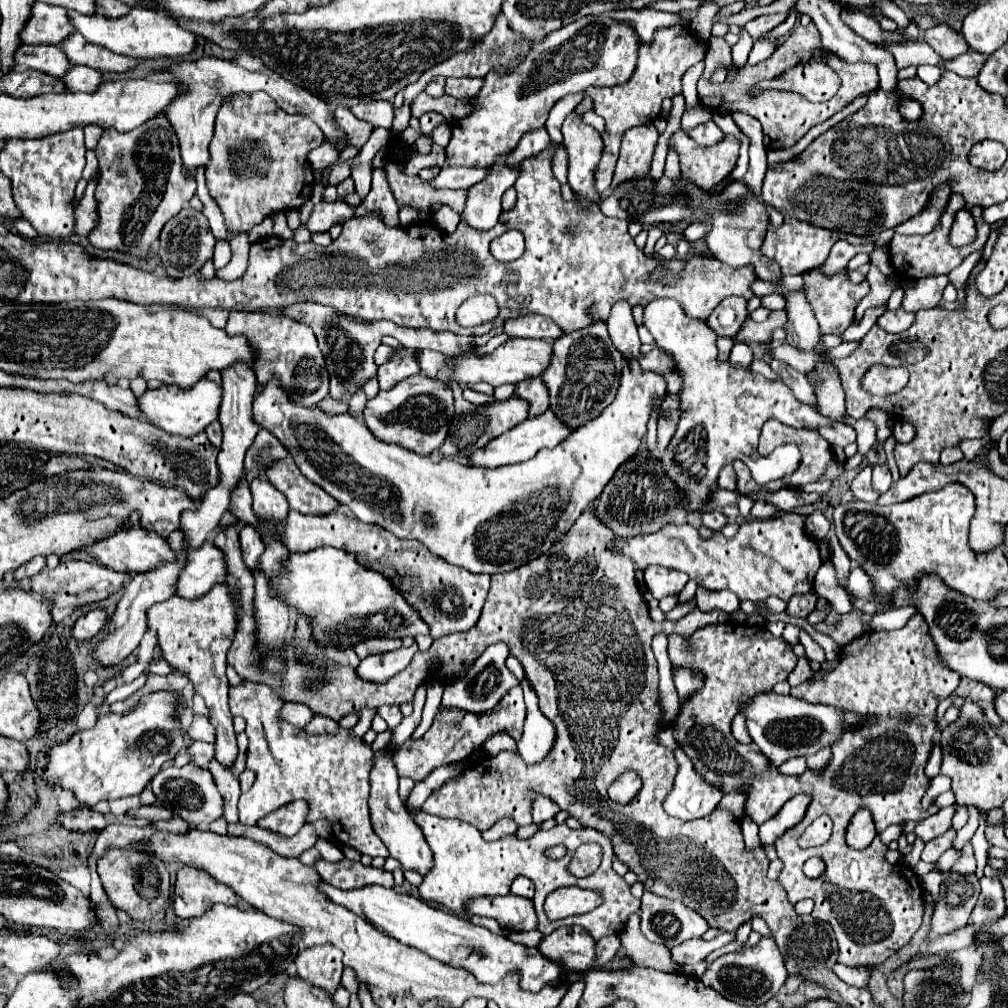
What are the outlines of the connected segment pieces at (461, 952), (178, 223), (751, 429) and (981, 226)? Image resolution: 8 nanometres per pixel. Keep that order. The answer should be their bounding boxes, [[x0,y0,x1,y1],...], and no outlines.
[[320,883,566,993],[158,205,216,277],[644,299,856,511],[890,195,990,281]]

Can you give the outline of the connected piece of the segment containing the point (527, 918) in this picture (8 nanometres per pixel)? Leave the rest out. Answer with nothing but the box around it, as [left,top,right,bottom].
[468,895,538,931]

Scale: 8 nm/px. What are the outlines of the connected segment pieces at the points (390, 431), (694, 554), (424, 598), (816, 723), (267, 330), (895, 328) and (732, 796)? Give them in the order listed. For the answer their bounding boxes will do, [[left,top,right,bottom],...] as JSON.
[[364,375,454,455],[620,513,820,603],[284,505,490,635],[740,691,862,767],[226,311,328,407],[878,307,916,333],[718,791,744,821]]

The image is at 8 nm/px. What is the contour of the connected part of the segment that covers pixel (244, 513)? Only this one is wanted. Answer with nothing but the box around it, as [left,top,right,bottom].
[230,479,260,531]

